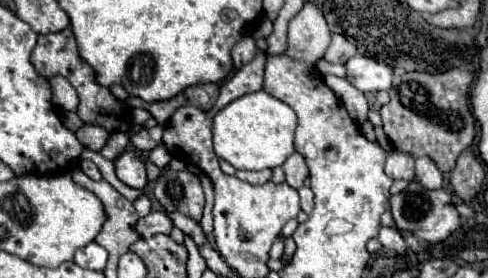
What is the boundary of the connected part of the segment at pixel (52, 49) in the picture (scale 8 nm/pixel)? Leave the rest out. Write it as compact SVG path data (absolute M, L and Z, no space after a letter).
M70 27L58 33L40 35L32 55L32 63L34 67L38 67L38 73L46 79L52 79L54 75L66 77L78 91L80 99L86 99L100 89L100 85L94 83L92 67L82 63L78 57L76 39Z

